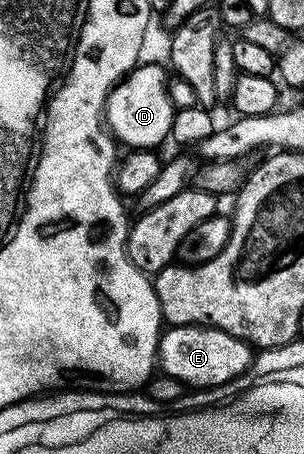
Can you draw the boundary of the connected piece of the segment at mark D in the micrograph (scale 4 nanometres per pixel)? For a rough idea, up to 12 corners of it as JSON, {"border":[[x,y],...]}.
{"border":[[140,63],[107,96],[120,145],[151,150],[177,111],[169,76]]}

